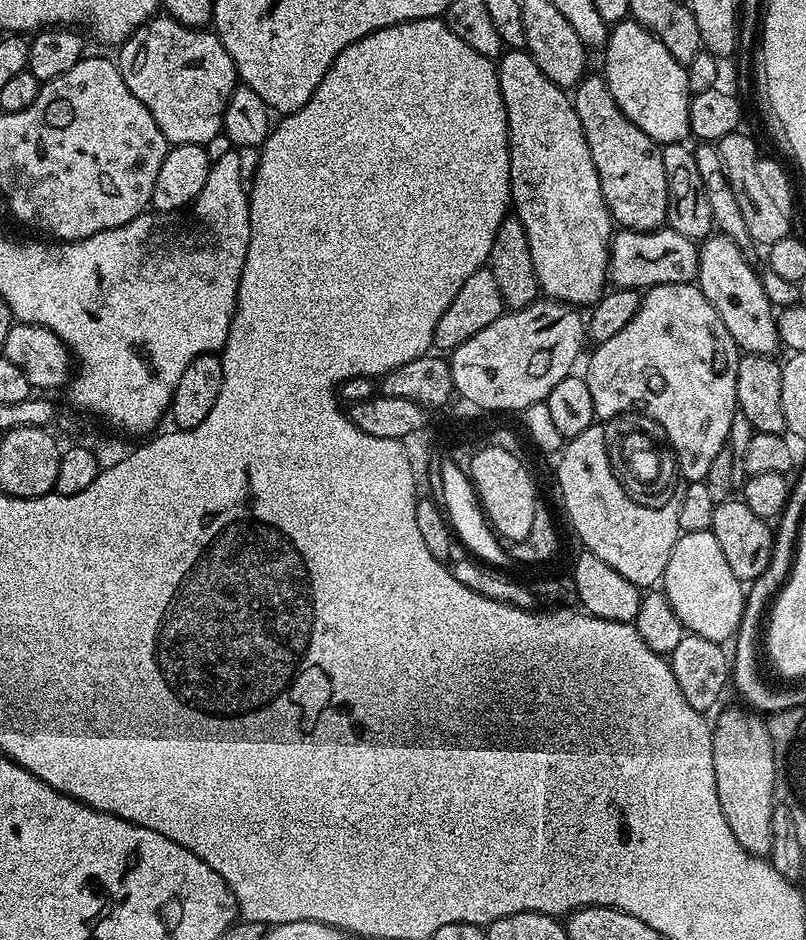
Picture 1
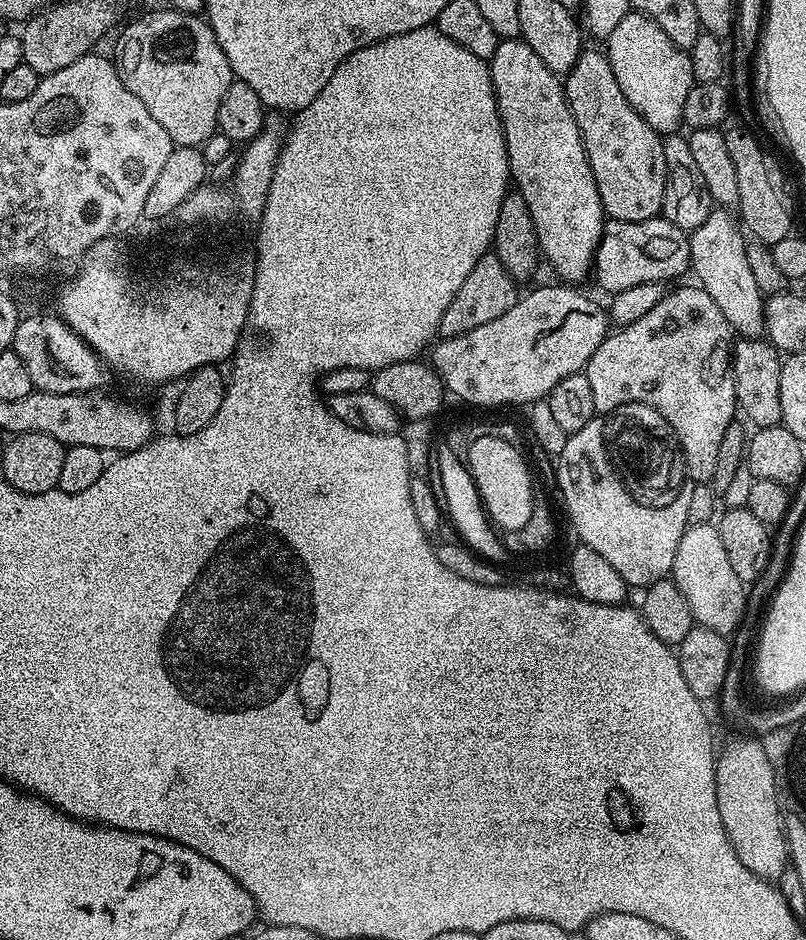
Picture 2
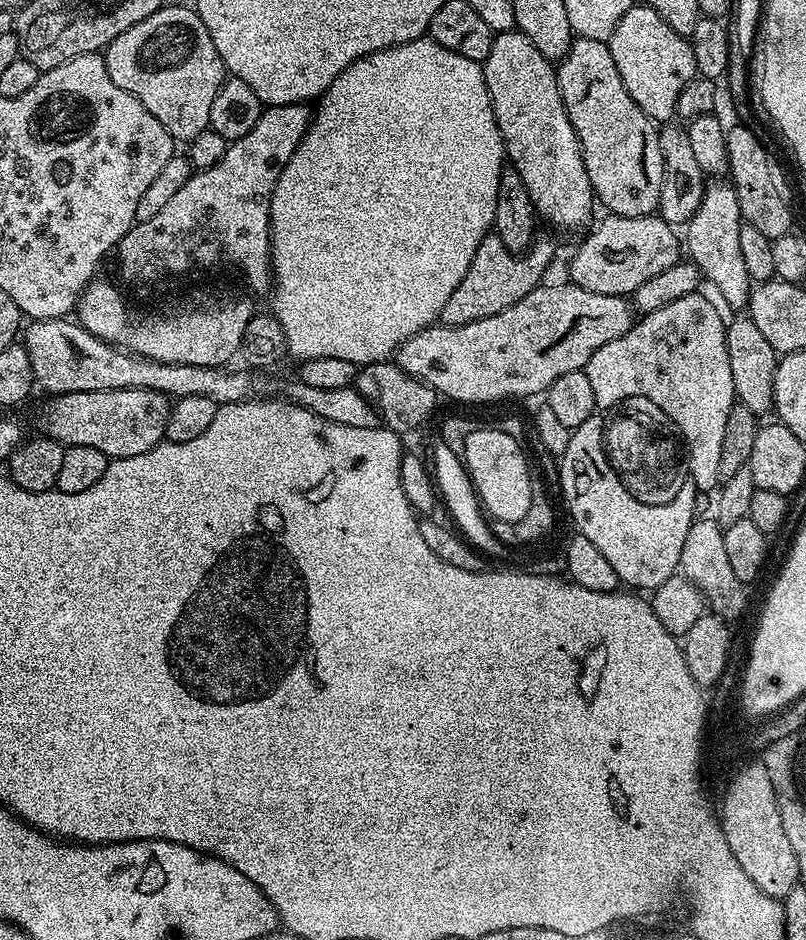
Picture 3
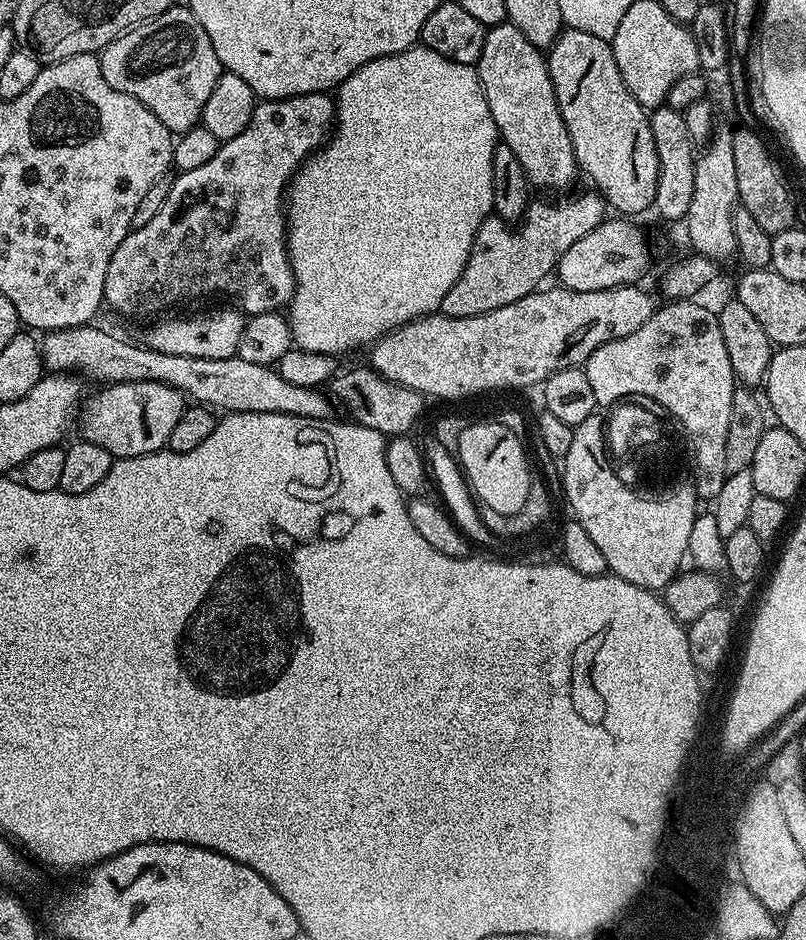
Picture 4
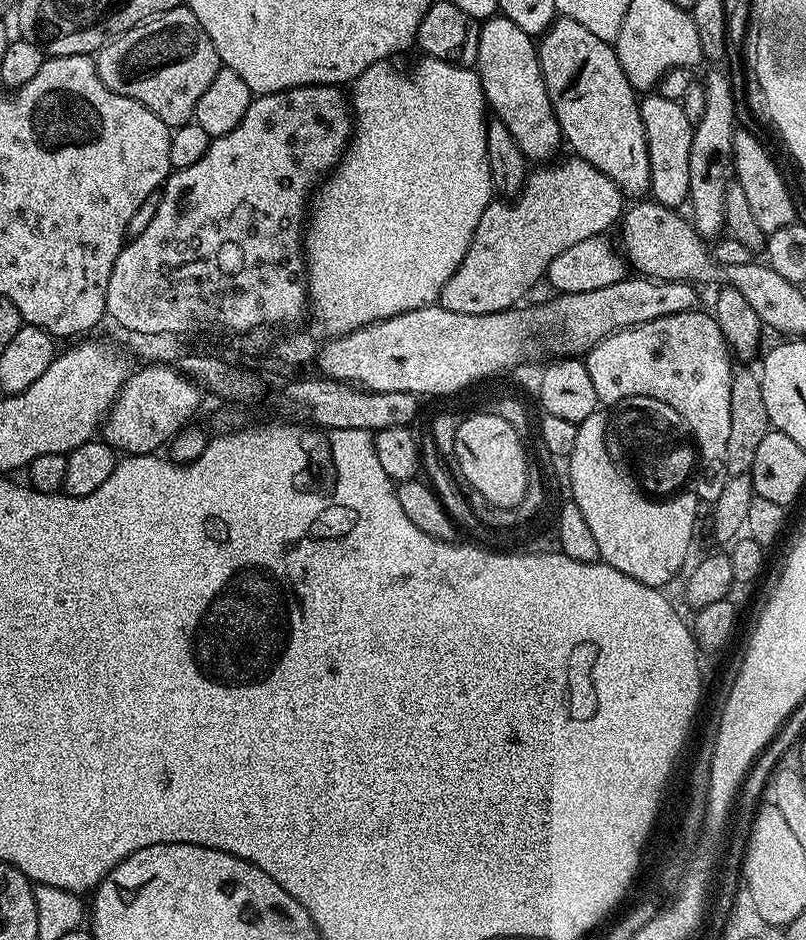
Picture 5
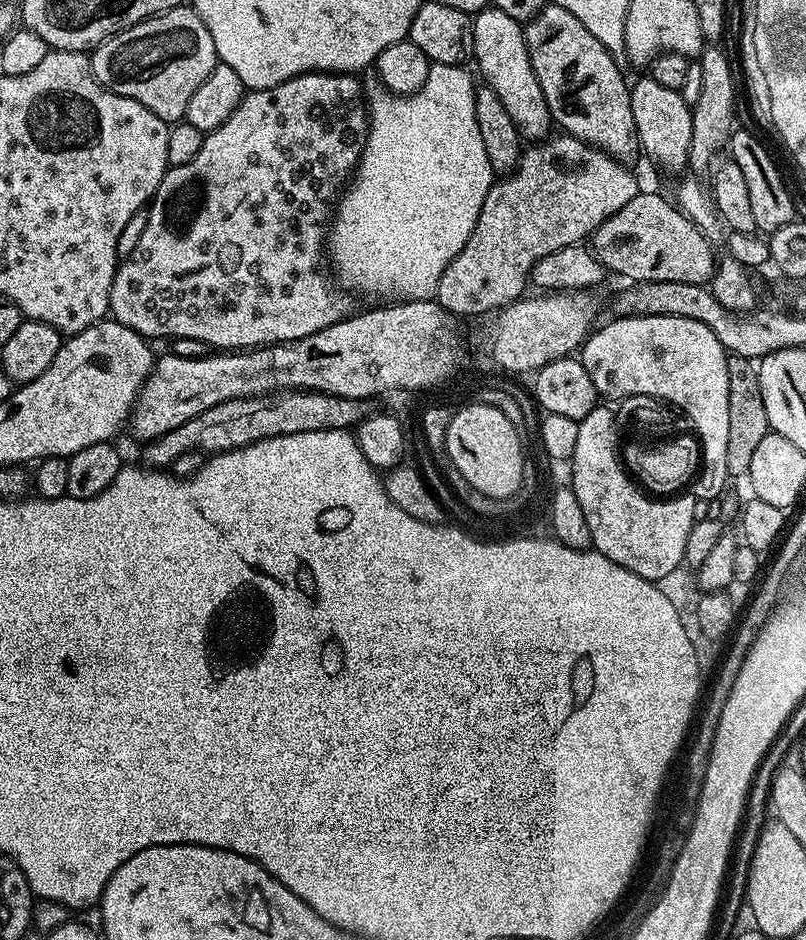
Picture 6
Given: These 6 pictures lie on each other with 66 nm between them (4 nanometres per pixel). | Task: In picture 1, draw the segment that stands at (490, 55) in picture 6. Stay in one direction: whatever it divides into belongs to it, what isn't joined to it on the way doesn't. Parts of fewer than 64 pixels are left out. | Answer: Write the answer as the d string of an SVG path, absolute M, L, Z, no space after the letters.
M505 51L498 60L498 75L508 119L510 204L526 230L541 293L564 304L594 306L610 280L608 249L614 221L602 198L582 122L578 122L569 93L538 70L528 51Z

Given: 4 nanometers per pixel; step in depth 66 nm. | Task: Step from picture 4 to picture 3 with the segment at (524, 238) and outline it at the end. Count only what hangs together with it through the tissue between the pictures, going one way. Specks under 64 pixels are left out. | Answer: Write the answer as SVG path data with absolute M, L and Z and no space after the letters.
M494 234L484 236L478 250L474 250L474 259L470 261L470 270L466 270L466 278L458 282L458 290L454 290L454 294L450 294L450 299L446 301L446 306L442 306L439 323L453 328L490 318L490 314L502 314L506 306L522 302L526 294L540 287L545 279L544 271L551 266L555 256L556 248L548 240L537 239L527 251L517 254L502 246Z

